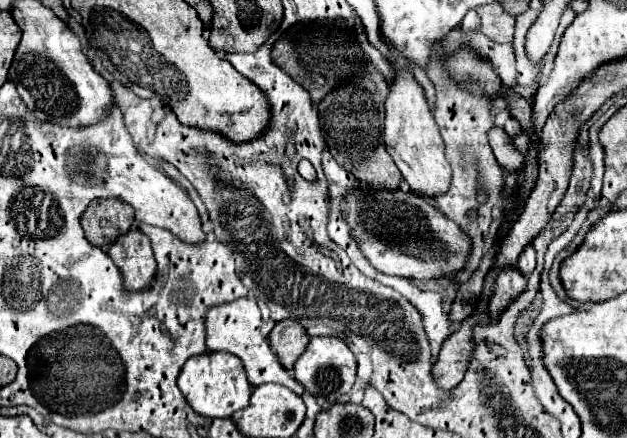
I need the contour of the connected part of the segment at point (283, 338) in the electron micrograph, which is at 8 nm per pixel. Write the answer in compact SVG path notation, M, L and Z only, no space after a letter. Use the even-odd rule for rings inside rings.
M291 319L277 323L273 327L273 331L269 333L269 345L277 353L279 363L285 369L293 369L295 361L307 349L307 343L309 343L309 335L307 335L305 327Z

